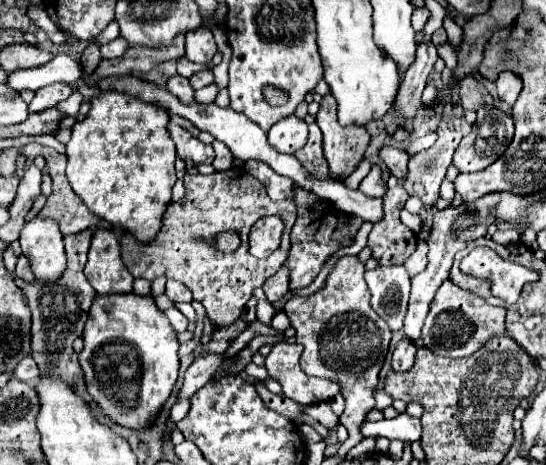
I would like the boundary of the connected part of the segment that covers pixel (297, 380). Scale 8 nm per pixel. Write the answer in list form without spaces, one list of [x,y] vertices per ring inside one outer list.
[[[276,343],[264,363],[268,375],[282,385],[284,397],[300,405],[312,405],[332,399],[340,391],[340,385],[330,379],[308,377],[306,373],[302,373],[298,363],[300,353],[302,349],[298,343]]]

